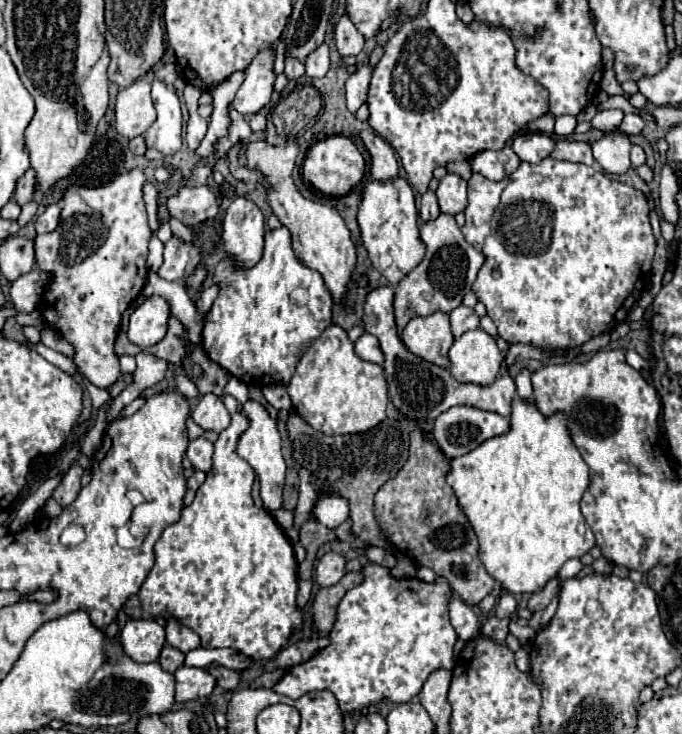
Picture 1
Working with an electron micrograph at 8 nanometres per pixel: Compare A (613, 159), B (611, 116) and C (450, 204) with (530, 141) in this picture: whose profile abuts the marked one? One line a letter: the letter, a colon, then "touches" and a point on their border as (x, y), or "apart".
A: apart
B: apart
C: apart

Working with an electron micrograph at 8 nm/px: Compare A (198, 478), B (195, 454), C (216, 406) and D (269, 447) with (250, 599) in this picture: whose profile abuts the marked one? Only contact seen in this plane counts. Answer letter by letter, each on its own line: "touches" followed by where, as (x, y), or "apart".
A: touches (196, 491)
B: touches (211, 458)
C: touches (226, 427)
D: touches (238, 440)

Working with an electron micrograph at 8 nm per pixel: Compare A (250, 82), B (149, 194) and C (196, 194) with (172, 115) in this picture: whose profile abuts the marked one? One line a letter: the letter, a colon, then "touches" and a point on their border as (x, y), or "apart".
A: apart
B: apart
C: apart

